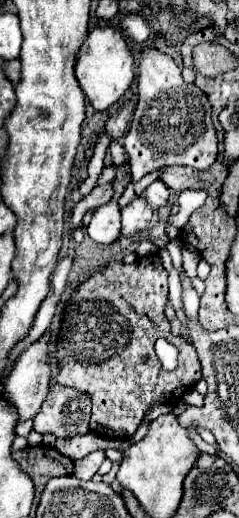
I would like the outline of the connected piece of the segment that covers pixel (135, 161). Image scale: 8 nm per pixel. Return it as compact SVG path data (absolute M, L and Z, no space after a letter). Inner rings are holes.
M158 50L142 52L138 68L138 94L136 112L132 114L130 130L124 138L124 148L130 156L132 182L140 182L146 174L158 170L160 166L190 166L204 170L214 164L218 142L210 120L210 102L198 86L182 80L180 68L170 56Z

